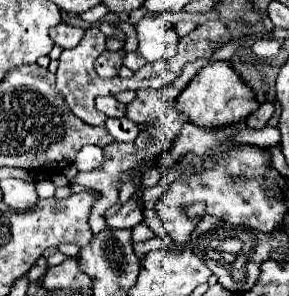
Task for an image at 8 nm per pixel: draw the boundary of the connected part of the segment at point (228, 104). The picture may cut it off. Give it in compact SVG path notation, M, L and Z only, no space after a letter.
M209 62L177 98L177 110L189 116L199 126L227 126L227 122L243 122L251 112L259 108L255 92L241 80L229 62Z

